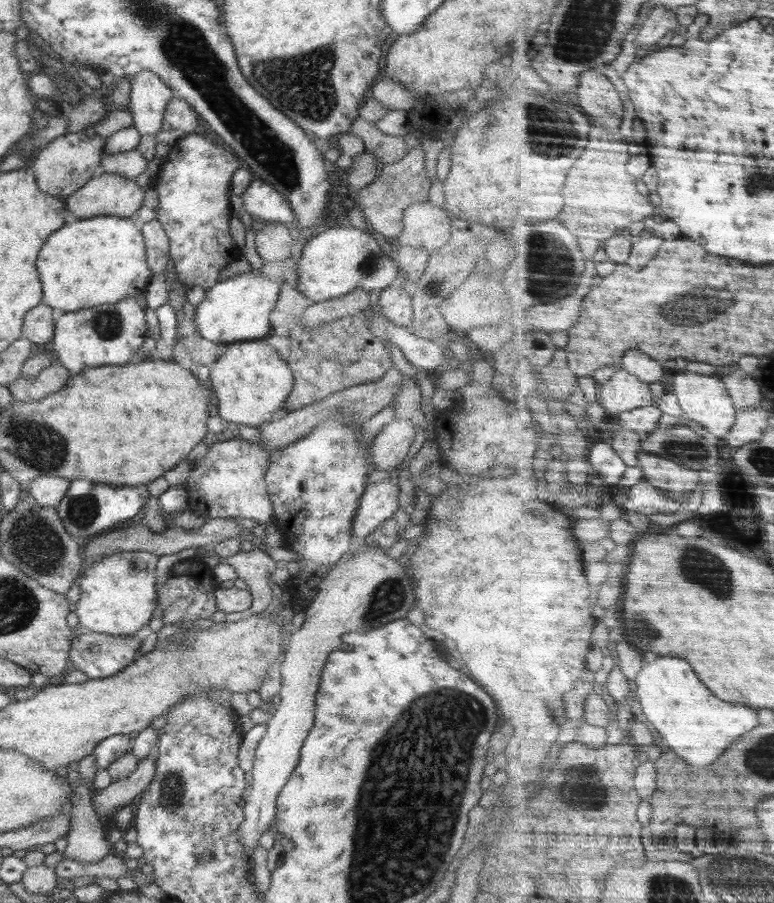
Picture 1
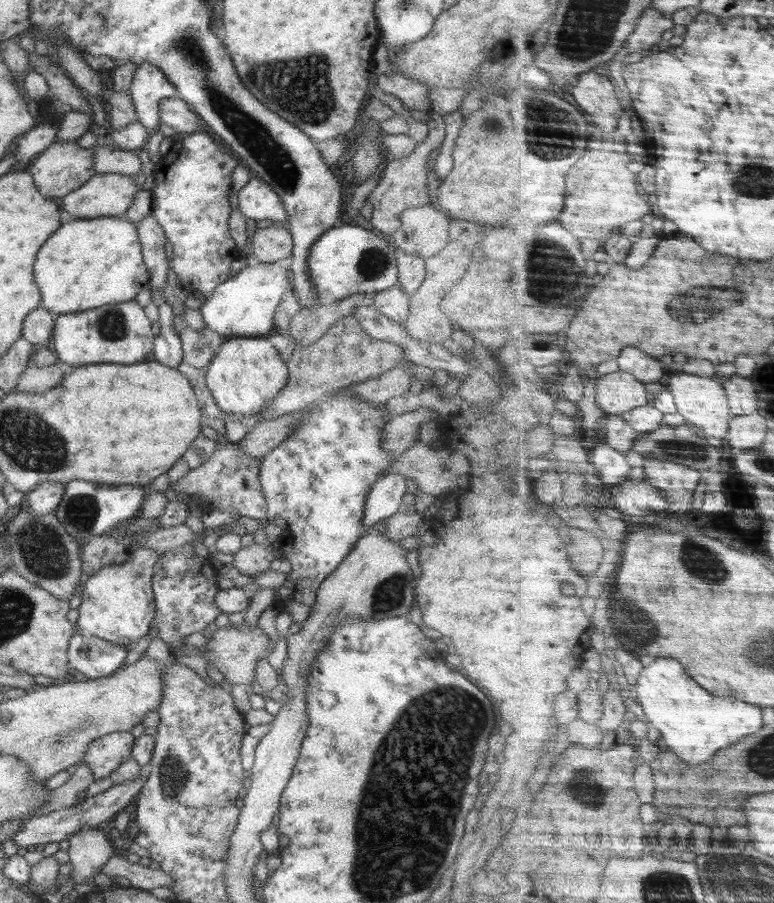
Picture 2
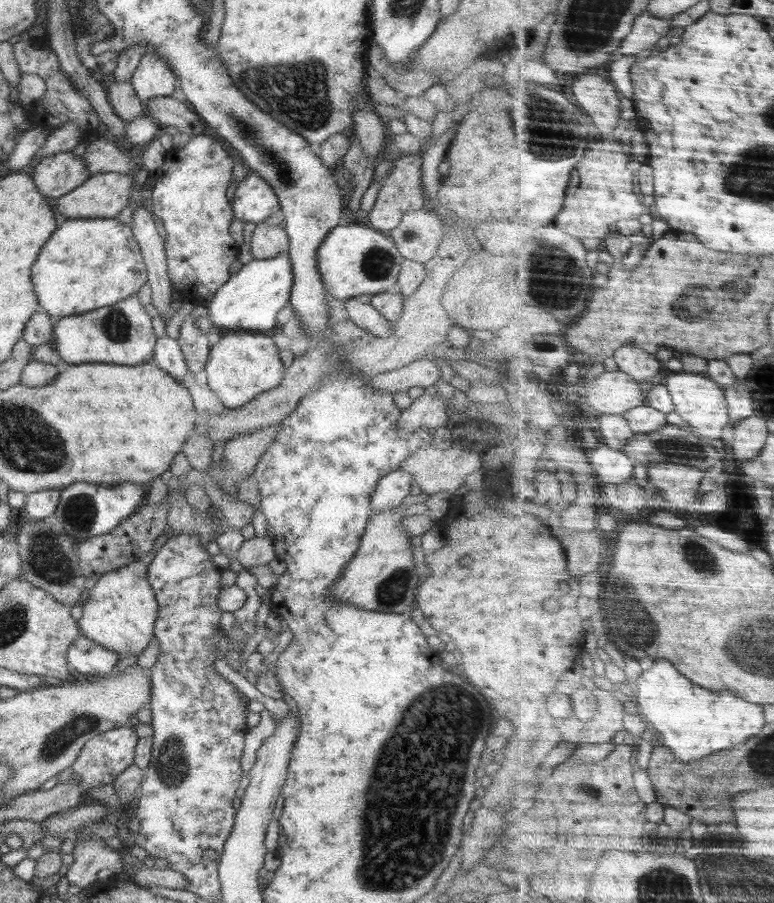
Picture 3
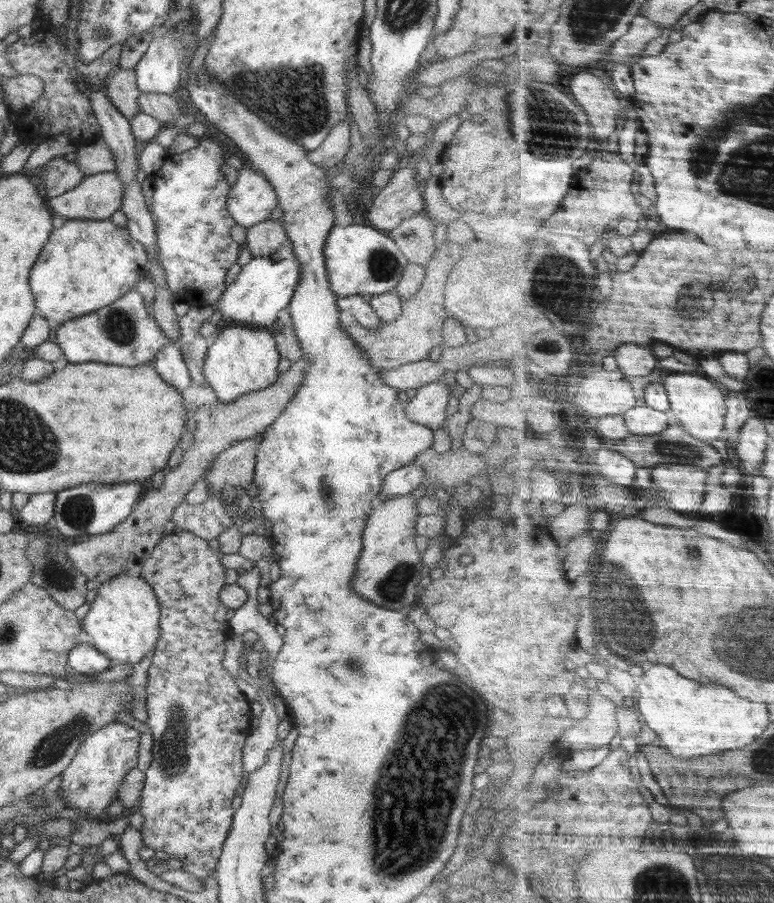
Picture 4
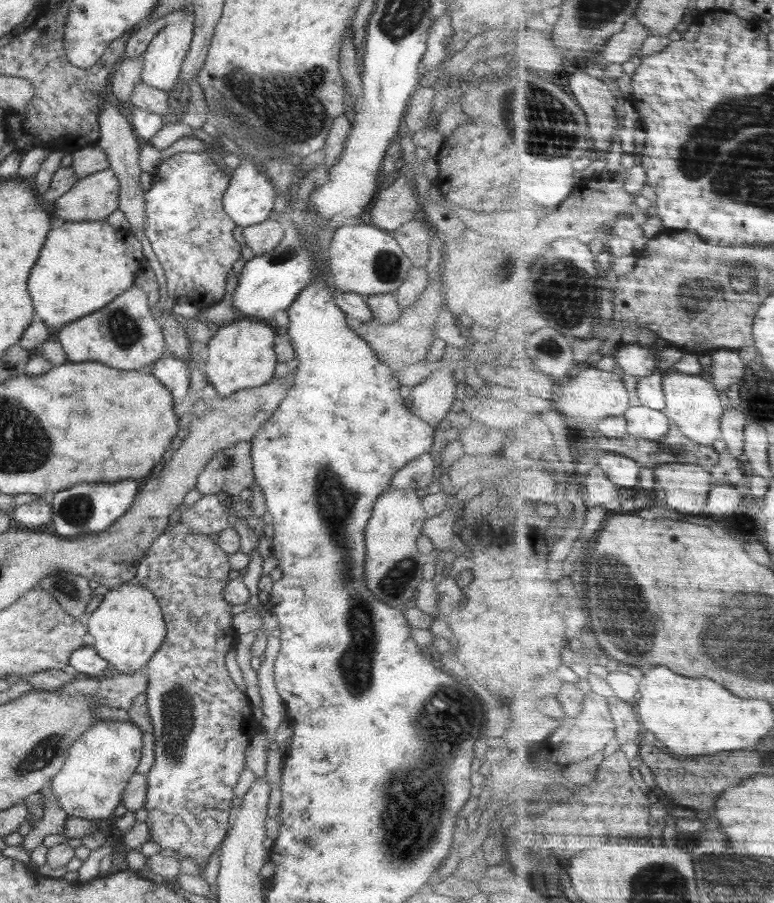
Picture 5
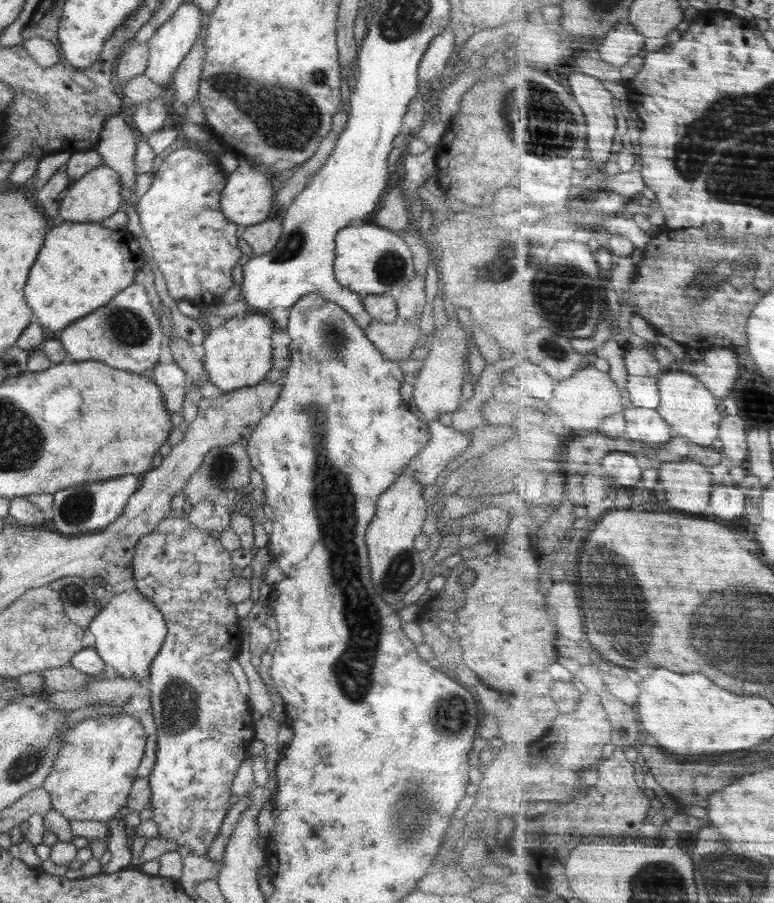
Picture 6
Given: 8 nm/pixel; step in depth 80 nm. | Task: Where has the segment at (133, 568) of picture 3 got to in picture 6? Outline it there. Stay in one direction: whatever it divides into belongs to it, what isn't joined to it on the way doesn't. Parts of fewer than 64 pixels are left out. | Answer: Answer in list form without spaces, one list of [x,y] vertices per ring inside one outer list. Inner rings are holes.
[[[138,589],[110,592],[100,612],[90,621],[89,630],[95,636],[95,651],[105,664],[112,666],[118,675],[138,682],[149,678],[150,663],[167,635],[162,613]]]

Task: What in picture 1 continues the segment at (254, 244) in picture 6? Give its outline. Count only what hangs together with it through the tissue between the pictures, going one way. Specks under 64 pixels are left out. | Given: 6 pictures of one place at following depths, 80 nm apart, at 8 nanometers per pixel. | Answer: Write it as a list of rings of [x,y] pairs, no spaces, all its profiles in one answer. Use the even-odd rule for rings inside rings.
[[[271,223],[255,234],[255,248],[260,260],[276,262],[291,257],[292,236],[283,224]]]

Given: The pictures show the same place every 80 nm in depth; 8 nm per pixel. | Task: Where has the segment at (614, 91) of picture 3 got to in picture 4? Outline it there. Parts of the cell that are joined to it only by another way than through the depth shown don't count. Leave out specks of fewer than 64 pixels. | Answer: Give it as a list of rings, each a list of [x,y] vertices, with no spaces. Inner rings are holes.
[[[590,68],[575,72],[569,90],[591,116],[598,138],[608,140],[618,128],[618,115],[622,110],[618,94],[603,77],[590,72]]]

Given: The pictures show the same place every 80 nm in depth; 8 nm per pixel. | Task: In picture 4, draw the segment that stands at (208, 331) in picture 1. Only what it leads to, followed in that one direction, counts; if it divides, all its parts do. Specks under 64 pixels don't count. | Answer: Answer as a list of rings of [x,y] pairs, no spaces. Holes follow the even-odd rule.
[[[286,242],[276,253],[266,257],[253,258],[244,265],[238,278],[226,286],[226,292],[214,304],[220,325],[251,325],[272,329],[278,312],[287,307],[300,280],[300,265],[294,257],[292,243]]]

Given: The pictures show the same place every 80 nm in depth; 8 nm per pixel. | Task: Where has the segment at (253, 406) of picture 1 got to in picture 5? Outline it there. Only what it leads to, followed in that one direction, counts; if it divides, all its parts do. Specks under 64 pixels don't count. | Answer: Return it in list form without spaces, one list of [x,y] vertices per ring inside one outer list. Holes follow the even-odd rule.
[[[241,318],[213,329],[208,342],[208,358],[203,366],[208,382],[216,389],[218,396],[229,397],[242,389],[254,389],[268,383],[276,368],[274,350],[275,336],[272,323],[250,318]]]

